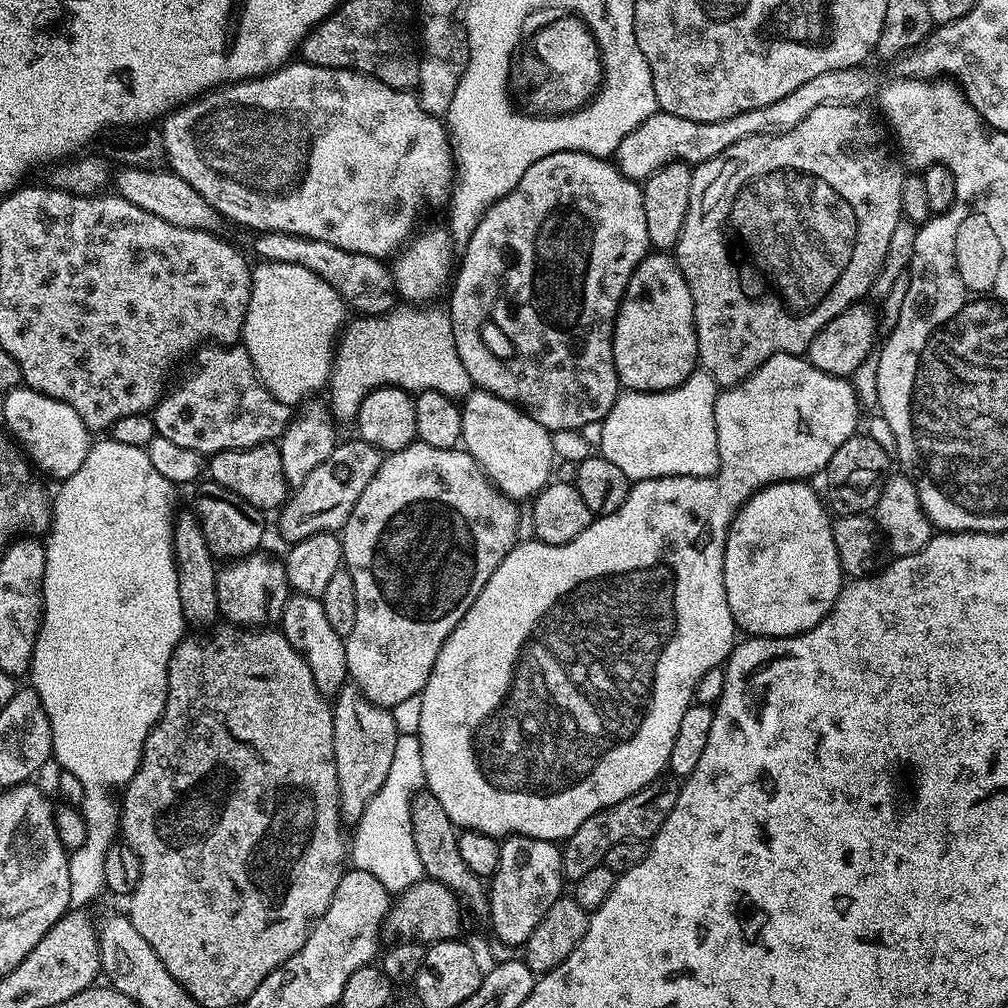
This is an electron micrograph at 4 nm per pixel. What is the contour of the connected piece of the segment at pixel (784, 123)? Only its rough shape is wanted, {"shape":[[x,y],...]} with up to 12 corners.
{"shape":[[860,68],[817,74],[786,98],[718,122],[657,110],[616,148],[643,182],[695,166],[751,136],[798,126],[823,104],[868,96]]}

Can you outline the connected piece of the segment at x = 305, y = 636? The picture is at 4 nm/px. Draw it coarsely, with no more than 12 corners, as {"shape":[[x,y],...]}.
{"shape":[[289,595],[278,628],[302,654],[316,689],[349,679],[345,637],[319,598]]}

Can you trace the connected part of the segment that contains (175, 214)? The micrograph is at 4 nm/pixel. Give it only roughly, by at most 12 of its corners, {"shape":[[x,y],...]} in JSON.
{"shape":[[124,166],[123,200],[186,230],[221,231],[220,211],[177,172]]}

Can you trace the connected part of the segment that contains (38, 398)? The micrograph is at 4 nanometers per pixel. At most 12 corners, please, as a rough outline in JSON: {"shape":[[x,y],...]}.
{"shape":[[23,386],[5,429],[42,474],[65,480],[91,448],[72,406]]}

